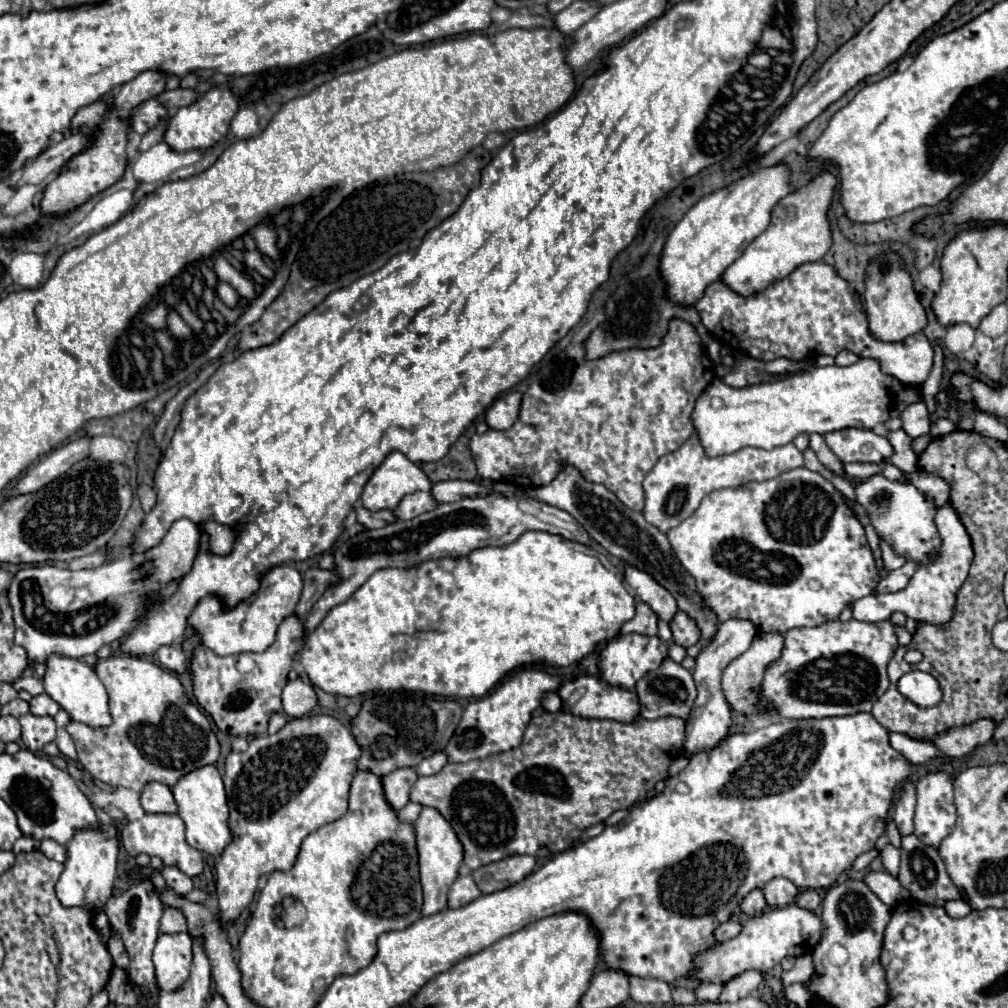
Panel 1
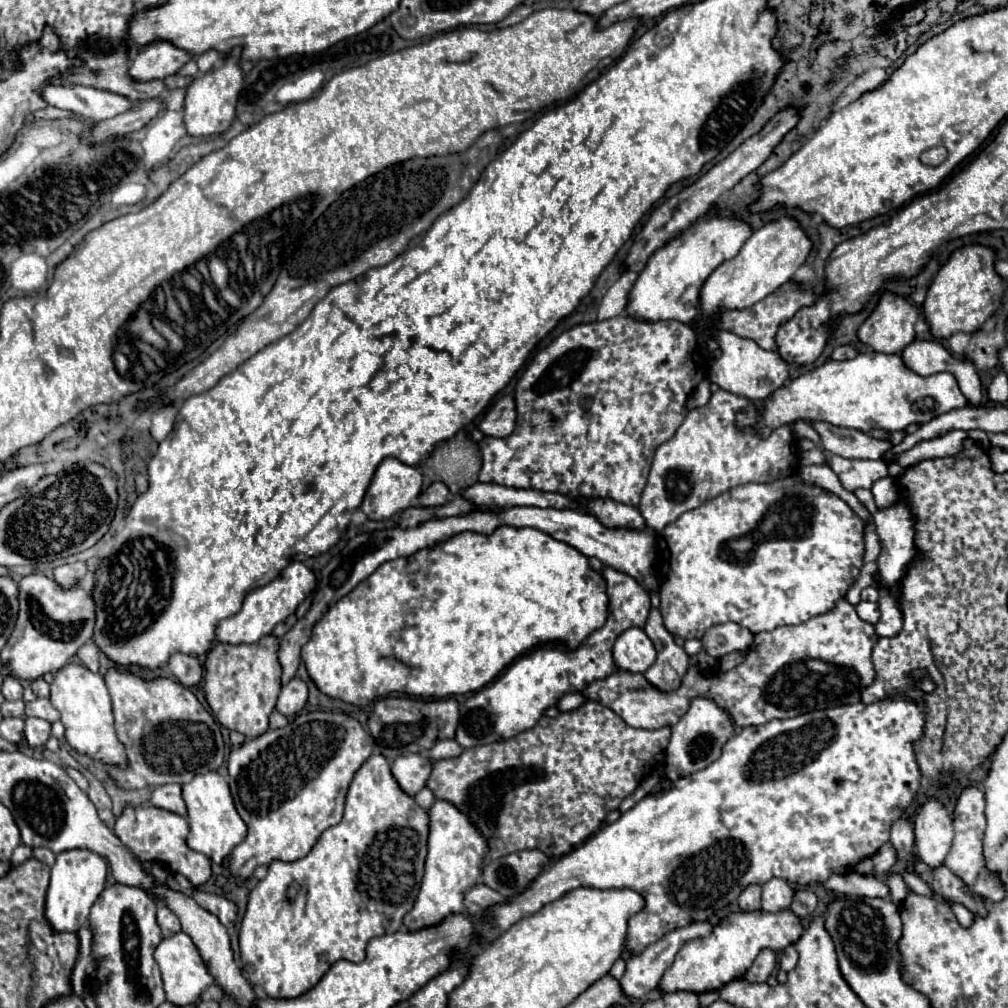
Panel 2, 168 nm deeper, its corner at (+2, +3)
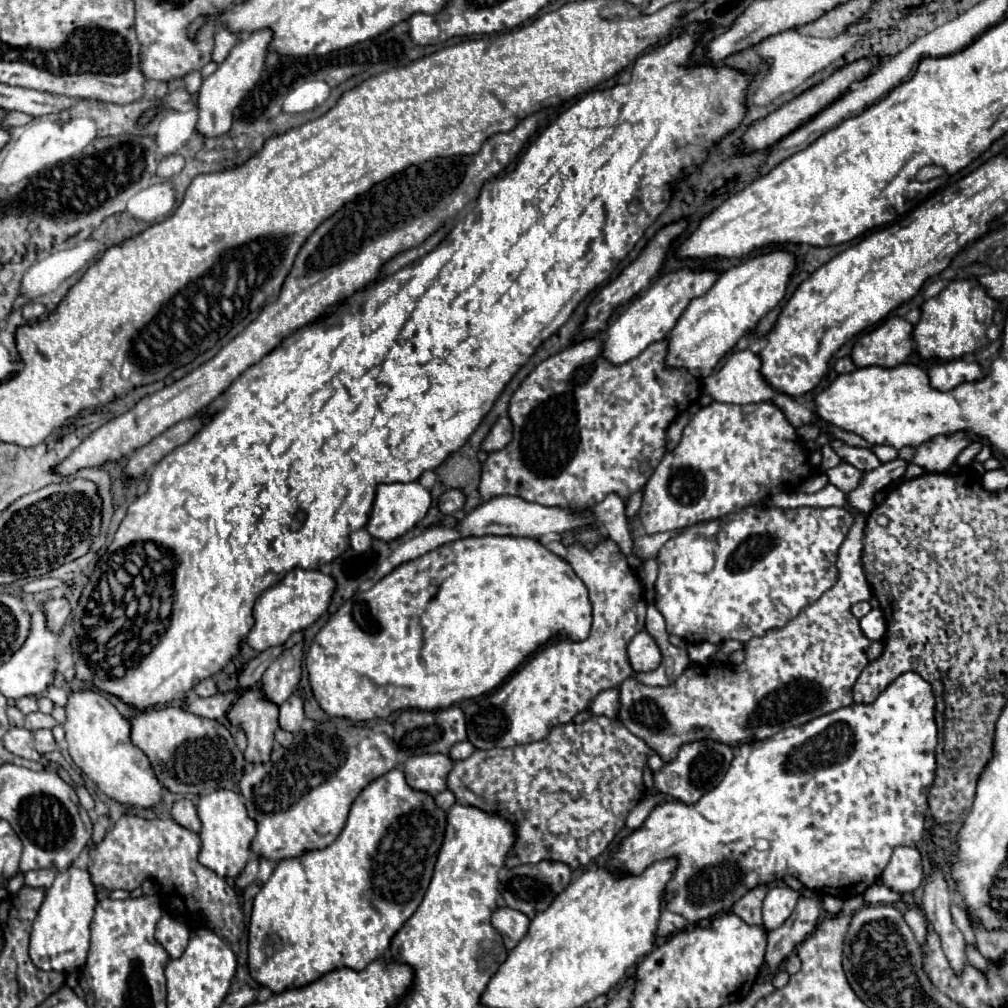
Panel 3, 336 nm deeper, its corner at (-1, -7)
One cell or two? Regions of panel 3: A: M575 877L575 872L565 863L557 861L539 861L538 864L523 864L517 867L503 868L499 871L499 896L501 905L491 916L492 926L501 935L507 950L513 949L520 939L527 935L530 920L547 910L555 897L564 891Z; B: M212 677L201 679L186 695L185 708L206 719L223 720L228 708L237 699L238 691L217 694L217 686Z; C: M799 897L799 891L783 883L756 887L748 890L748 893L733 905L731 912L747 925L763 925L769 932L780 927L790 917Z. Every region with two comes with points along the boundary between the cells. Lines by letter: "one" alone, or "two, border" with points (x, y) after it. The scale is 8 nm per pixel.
A: two, border (501, 904), (523, 912), (530, 919)
B: two, border (190, 693), (192, 692), (202, 697), (217, 694)
C: two, border (766, 887), (761, 906), (763, 924)

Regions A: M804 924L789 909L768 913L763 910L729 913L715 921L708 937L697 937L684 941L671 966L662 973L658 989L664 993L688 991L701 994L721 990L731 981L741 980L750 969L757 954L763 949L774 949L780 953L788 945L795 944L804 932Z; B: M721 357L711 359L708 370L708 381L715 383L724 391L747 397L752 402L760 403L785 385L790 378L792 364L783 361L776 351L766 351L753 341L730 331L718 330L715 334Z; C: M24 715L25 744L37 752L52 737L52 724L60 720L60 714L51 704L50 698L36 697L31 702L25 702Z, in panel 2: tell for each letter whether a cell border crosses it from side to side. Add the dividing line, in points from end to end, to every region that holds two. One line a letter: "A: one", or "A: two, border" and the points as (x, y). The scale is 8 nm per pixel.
A: one
B: one
C: two, border (26, 717), (38, 716), (52, 723)

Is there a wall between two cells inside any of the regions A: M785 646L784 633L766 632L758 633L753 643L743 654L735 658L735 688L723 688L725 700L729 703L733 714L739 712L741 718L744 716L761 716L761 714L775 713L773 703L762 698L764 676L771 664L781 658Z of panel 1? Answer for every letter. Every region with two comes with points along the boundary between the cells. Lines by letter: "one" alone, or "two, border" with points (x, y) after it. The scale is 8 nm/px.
A: one

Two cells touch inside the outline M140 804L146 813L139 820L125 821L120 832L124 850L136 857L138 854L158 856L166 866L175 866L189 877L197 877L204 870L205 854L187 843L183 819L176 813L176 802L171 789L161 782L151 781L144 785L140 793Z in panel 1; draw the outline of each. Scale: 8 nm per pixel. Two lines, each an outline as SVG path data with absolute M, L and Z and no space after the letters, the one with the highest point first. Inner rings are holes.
M157 781L144 785L140 804L145 813L176 813L176 802L170 787Z
M146 813L139 820L125 821L120 832L124 850L136 857L138 854L158 856L166 866L175 866L189 877L197 877L204 870L205 854L187 843L183 819L177 813Z

